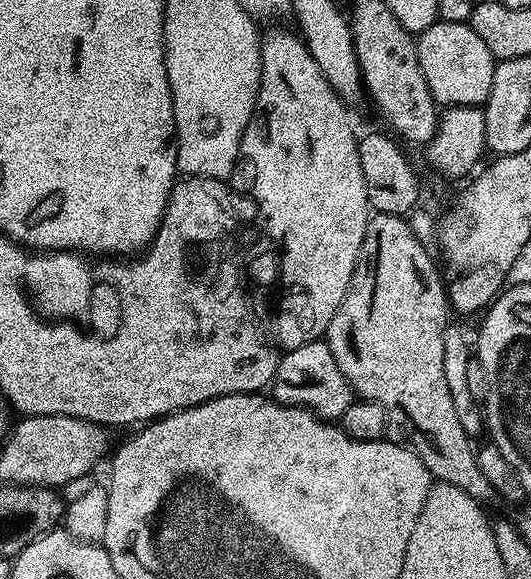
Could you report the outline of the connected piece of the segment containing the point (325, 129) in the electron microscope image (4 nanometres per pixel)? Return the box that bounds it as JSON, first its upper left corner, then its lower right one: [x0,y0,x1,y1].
[236,31,372,351]

